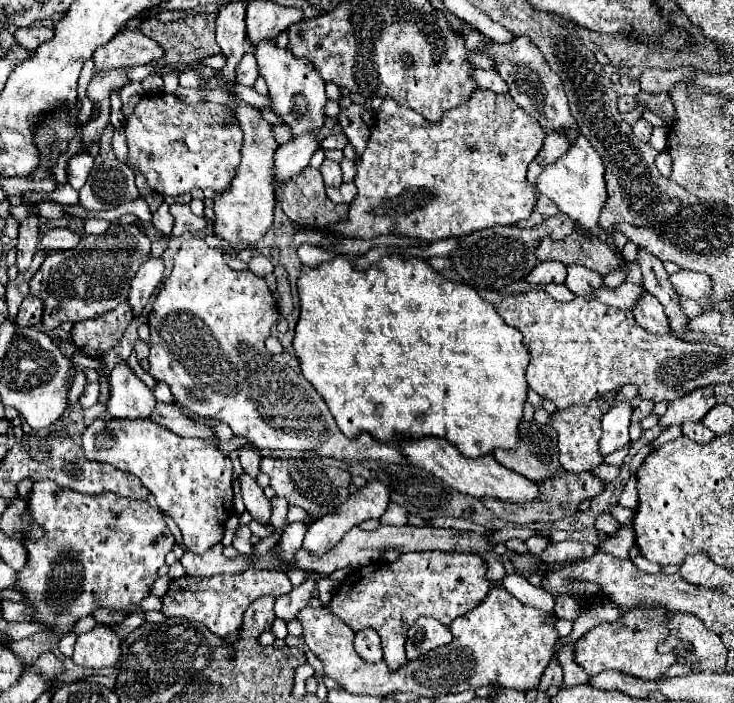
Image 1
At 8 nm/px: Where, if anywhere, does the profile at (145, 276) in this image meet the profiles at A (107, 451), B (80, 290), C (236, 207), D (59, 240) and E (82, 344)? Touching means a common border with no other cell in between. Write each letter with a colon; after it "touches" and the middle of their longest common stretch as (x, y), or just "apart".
A: apart
B: touches (133, 276)
C: apart
D: apart
E: touches (130, 308)

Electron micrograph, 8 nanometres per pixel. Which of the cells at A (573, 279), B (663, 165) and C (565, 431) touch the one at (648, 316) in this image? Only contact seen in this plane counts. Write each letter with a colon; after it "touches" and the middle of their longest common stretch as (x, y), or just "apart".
A: apart
B: apart
C: apart

